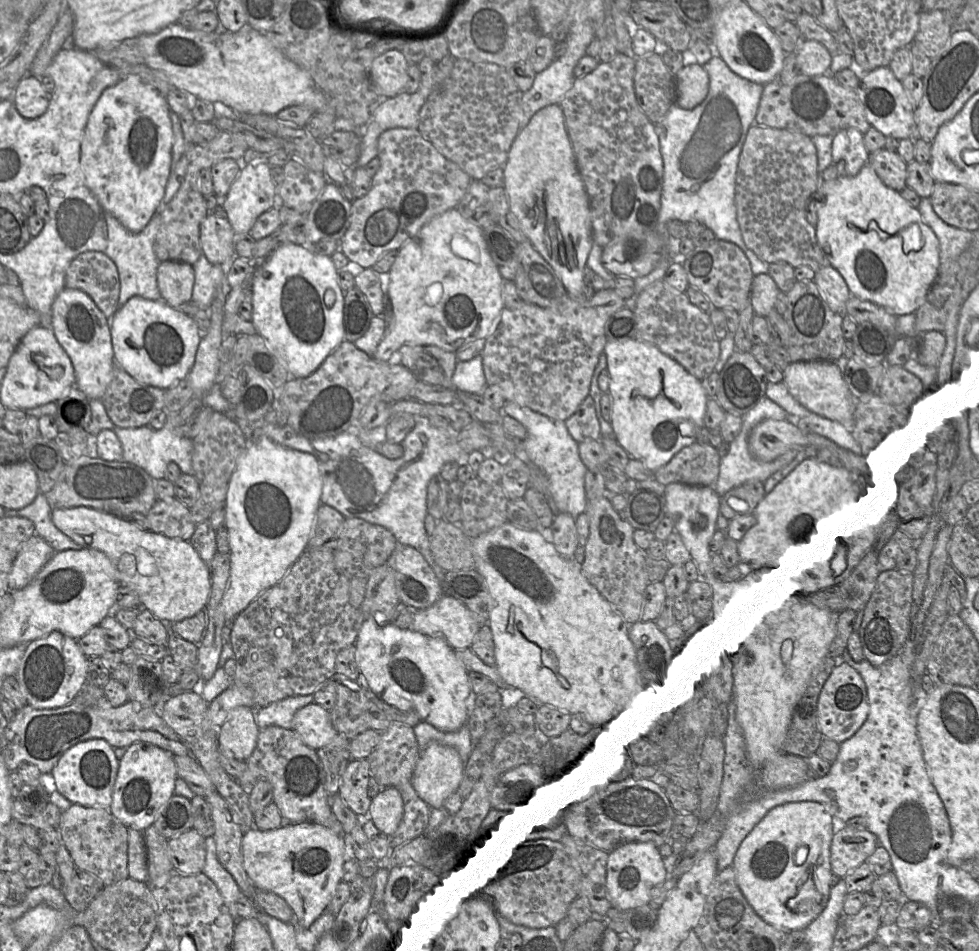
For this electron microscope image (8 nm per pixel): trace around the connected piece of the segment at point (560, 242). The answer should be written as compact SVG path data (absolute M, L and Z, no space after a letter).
M559 104L547 105L531 117L524 129L518 132L507 160L501 167L504 171L503 188L507 194L509 208L516 217L521 231L555 270L568 296L578 302L589 300L584 293L583 269L593 244L591 209Z

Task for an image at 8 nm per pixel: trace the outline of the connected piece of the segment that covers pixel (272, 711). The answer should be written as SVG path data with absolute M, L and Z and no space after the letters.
M313 695L292 696L262 708L255 708L255 723L260 730L269 726L291 729L295 713L313 702Z

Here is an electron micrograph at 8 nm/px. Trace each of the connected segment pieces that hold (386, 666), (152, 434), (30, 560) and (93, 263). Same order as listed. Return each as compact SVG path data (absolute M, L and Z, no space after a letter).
M366 618L355 646L362 675L384 702L399 710L414 711L422 721L441 731L456 731L468 723L470 672L446 641L392 623L380 626L374 619Z
M168 413L164 427L155 430L151 427L121 428L115 426L115 433L123 449L123 461L135 464L144 469L154 479L164 479L168 463L176 463L181 472L193 475L192 453L193 443L190 438L175 435L176 426L172 423L173 414Z
M34 535L21 546L9 574L9 590L26 587L55 554L40 536Z
M87 251L75 257L66 271L65 287L84 291L108 318L118 310L118 270L102 252Z

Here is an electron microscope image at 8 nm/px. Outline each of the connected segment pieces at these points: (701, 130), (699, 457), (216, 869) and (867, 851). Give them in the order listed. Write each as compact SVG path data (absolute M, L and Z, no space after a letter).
M716 53L703 65L703 68L709 77L709 89L705 99L690 110L674 103L665 116L654 125L663 161L660 211L655 230L661 236L668 236L666 223L669 220L675 219L684 223L699 222L712 230L718 240L733 242L740 247L750 261L754 276L757 276L767 273L770 264L761 260L743 240L737 220L735 186L740 154L748 130L755 123L763 85L735 74Z
M695 442L683 447L667 464L655 471L655 478L664 486L672 483L682 483L713 488L719 476L720 461L721 457L717 448Z
M213 836L205 839L205 847L206 858L201 873L216 885L230 915L238 921L235 902L241 895L241 890L231 874L220 864Z
M846 825L837 831L830 845L830 865L835 876L845 878L877 848L879 839L867 829Z

